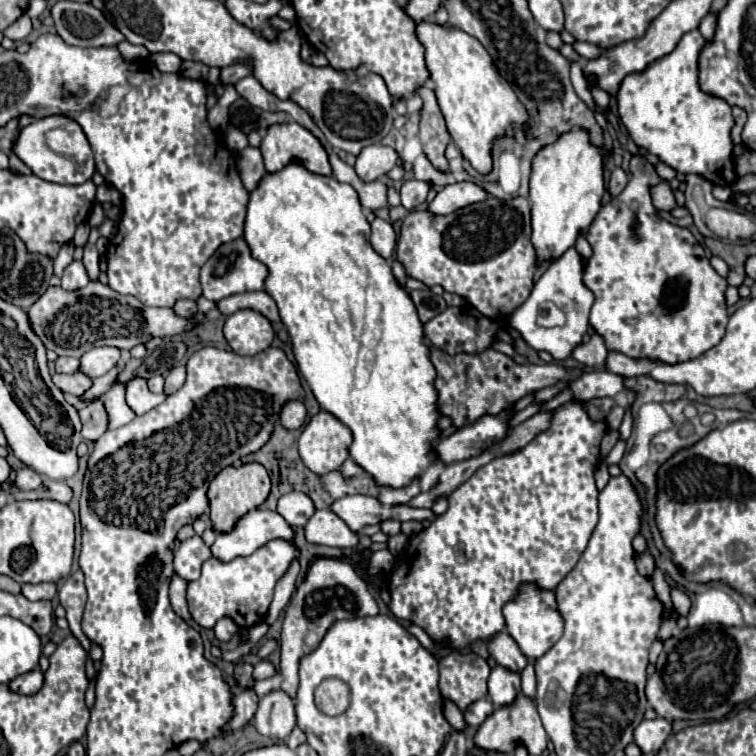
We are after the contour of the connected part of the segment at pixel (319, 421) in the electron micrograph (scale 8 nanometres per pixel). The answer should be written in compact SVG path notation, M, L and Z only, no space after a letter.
M320 411L304 427L298 439L298 449L304 465L312 473L326 475L332 471L340 471L344 461L350 457L350 443L350 429L344 423L340 423L334 415Z

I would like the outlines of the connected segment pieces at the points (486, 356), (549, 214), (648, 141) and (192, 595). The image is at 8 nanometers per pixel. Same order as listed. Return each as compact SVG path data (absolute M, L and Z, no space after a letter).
M430 345L430 361L436 369L434 387L438 391L436 409L440 415L450 417L456 429L464 425L472 425L476 417L484 417L484 413L500 413L500 409L508 409L528 393L534 393L544 387L552 387L560 379L570 381L570 369L562 365L534 365L534 363L516 363L512 357L486 349L476 355L448 355L442 349Z
M582 129L564 133L554 145L544 147L534 157L528 201L532 209L532 245L538 265L556 261L576 243L600 211L604 191L604 161Z
M698 29L686 33L680 43L676 45L676 49L650 63L642 73L634 73L634 75L628 75L622 85L620 85L620 91L618 91L618 111L620 111L620 117L628 129L628 133L632 135L634 143L638 147L644 147L648 149L652 155L656 155L662 163L670 165L674 171L678 173L696 173L700 177L704 177L706 181L710 181L712 185L720 185L720 187L728 187L736 181L736 165L734 165L734 155L732 155L732 149L734 149L734 141L732 141L732 127L734 127L734 117L732 117L732 109L730 105L720 99L720 97L714 97L710 93L704 93L700 89L700 83L698 83L698 55L700 55L700 49L704 49L706 41L704 37L700 35Z
M268 541L248 557L238 557L230 563L222 563L210 557L202 565L202 575L188 583L188 607L194 621L200 627L212 629L220 617L230 617L238 627L252 627L264 619L272 601L274 585L288 569L288 563L298 557L298 547L288 541Z

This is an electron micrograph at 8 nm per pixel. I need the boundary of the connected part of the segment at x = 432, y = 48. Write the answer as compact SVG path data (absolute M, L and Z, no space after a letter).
M420 21L416 35L426 49L426 65L430 79L436 83L436 97L444 113L448 133L462 157L468 159L480 175L488 175L492 171L494 141L502 135L514 133L516 125L524 131L528 129L528 113L524 105L520 105L520 99L512 93L508 81L500 77L496 65L492 65L492 57L488 57L488 51L468 33L450 25L442 27Z

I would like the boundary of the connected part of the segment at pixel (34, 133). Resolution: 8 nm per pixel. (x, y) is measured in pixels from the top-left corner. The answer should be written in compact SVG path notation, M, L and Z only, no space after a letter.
M46 117L36 123L30 123L26 129L22 129L14 145L14 153L34 171L34 175L52 183L80 185L92 179L96 171L94 153L84 131L68 117Z

